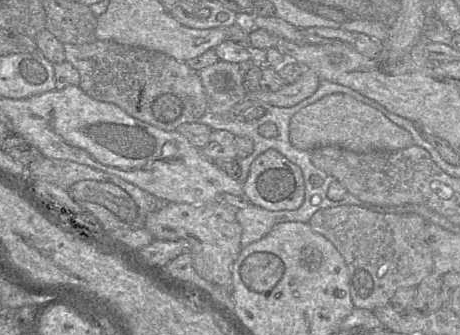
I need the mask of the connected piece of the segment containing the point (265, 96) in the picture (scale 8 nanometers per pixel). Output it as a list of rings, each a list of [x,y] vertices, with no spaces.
[[[304,69],[302,75],[293,83],[286,84],[275,92],[258,90],[248,92],[247,98],[259,104],[276,107],[292,107],[310,97],[319,87],[320,78],[310,69]]]

